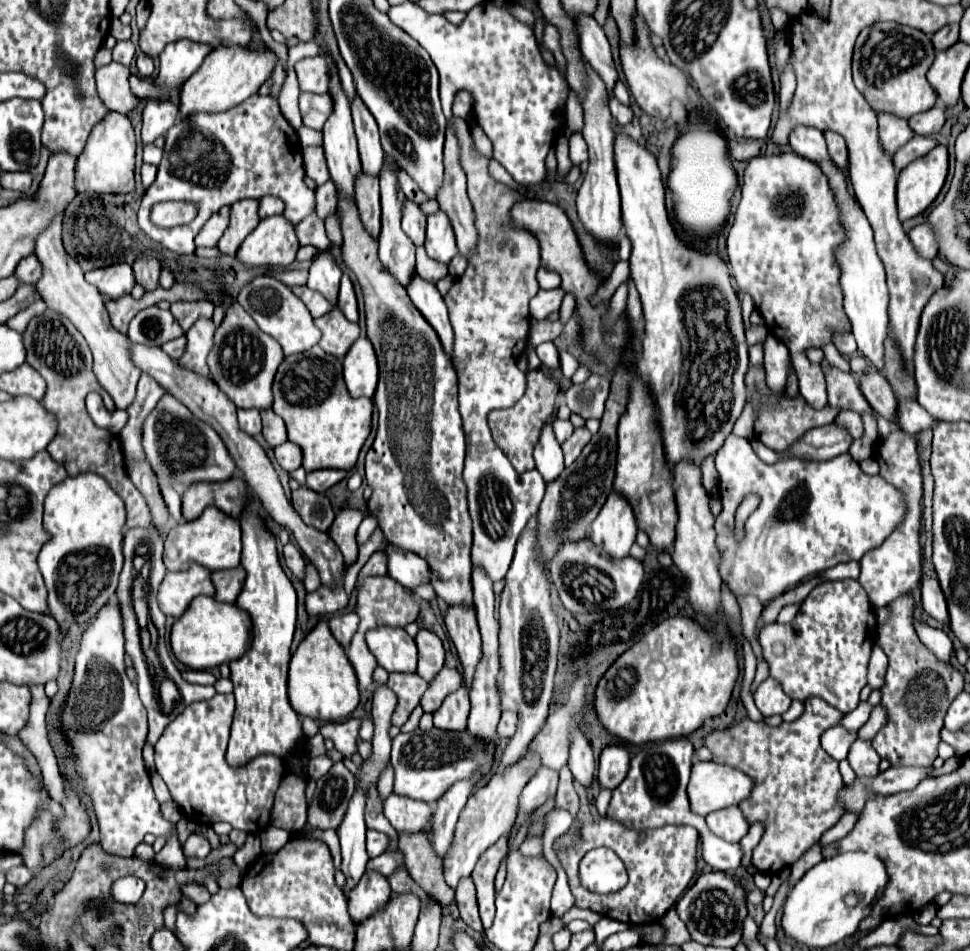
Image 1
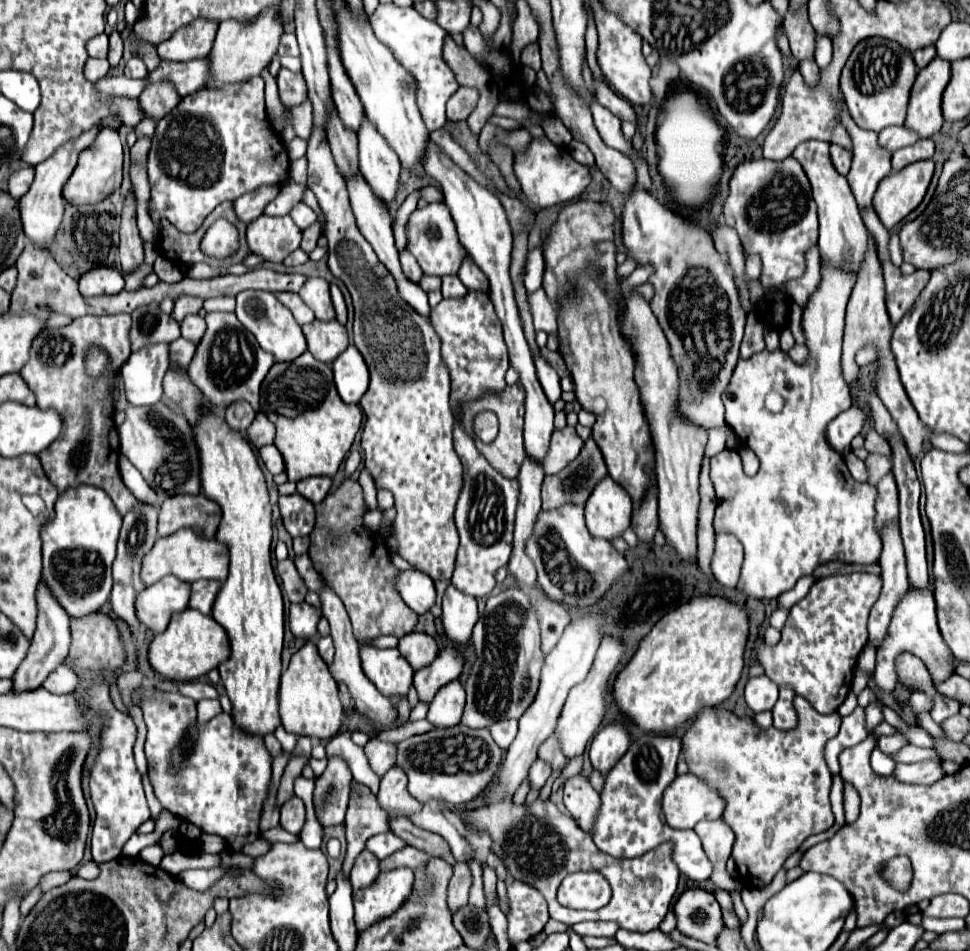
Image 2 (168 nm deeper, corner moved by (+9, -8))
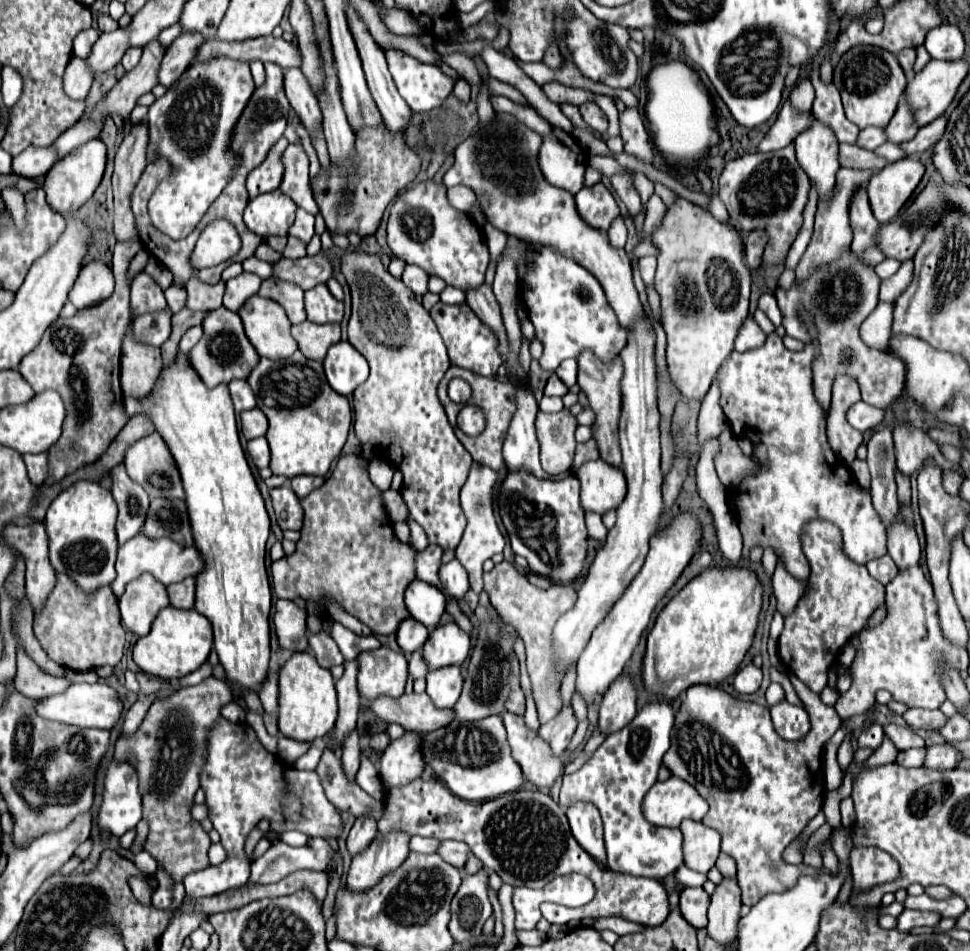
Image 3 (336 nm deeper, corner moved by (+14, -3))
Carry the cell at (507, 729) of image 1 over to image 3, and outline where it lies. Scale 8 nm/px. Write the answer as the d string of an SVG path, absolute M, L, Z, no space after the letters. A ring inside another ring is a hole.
M502 713L508 731L511 753L524 771L524 777L540 789L550 789L564 773L564 763L556 757L546 741L538 739L538 731L528 729L522 715Z

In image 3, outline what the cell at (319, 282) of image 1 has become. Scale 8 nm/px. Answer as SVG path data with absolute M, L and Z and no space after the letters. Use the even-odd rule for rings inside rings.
M318 285L306 291L308 321L314 323L340 323L344 317L344 303L332 297L326 285Z

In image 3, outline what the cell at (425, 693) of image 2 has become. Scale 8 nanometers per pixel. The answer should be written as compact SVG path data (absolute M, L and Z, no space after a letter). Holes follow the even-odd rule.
M450 621L438 625L438 629L424 643L422 651L430 669L438 669L444 665L460 665L468 657L470 637L454 621Z

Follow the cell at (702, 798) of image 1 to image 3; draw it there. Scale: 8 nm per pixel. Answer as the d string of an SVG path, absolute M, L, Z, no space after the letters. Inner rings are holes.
M678 777L654 783L642 803L642 815L646 815L646 821L666 827L678 827L682 819L702 821L706 813L708 803L690 783L684 783Z

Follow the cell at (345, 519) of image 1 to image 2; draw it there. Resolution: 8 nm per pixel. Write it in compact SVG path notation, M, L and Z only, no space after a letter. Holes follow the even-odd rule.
M377 510L365 512L365 516L363 516L363 526L367 526L369 530L375 532L381 524L383 524L383 514L381 514L381 512L377 512Z

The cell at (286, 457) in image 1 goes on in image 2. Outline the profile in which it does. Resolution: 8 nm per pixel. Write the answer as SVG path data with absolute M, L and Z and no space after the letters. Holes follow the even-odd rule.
M263 446L263 448L259 450L259 456L261 456L261 460L263 460L265 468L267 468L273 476L275 476L275 474L285 472L283 456L281 456L281 452L279 452L275 446Z

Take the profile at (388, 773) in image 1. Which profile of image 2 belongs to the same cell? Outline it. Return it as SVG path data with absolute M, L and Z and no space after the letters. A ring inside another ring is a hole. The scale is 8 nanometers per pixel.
M371 738L365 746L365 756L373 768L373 772L383 778L389 768L395 764L395 744L387 744L387 742L379 742L375 738Z

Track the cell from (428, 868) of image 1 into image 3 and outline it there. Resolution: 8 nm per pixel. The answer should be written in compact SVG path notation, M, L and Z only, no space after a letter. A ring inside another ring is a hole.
M356 729L350 731L350 735L346 735L346 743L342 743L342 763L348 779L354 781L360 765L360 735Z

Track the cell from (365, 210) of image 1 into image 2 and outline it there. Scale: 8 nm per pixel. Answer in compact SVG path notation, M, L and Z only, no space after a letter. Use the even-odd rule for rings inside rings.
M335 114L329 122L329 146L333 152L333 160L345 180L351 180L359 174L359 152L357 152L357 136L347 130L339 116Z

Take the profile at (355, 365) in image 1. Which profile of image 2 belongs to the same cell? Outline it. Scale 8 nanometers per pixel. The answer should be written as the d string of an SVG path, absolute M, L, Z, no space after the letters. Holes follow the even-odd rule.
M349 344L347 350L337 356L337 360L333 362L333 374L337 392L343 402L359 404L361 396L369 386L369 370L363 356L353 344Z

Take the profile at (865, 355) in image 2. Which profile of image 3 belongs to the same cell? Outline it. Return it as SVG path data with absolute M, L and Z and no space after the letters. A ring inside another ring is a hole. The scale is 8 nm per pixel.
M878 303L878 307L872 311L872 315L862 323L862 339L874 349L884 349L888 347L892 331L892 305L890 303Z

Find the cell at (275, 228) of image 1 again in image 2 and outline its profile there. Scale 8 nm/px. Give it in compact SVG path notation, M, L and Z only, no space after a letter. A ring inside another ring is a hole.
M261 214L247 226L247 246L251 254L261 256L267 262L281 264L293 250L299 248L301 230L289 216L265 216Z

